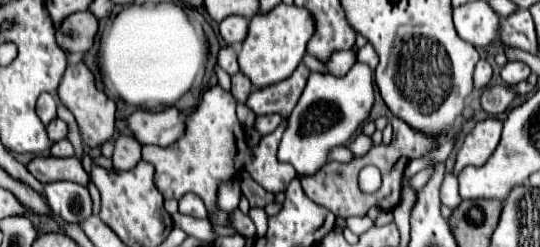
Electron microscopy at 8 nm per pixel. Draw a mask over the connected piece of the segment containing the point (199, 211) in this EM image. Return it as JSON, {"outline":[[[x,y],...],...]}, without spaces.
{"outline":[[[186,194],[180,198],[180,212],[186,216],[194,216],[194,218],[206,218],[208,216],[204,202],[196,194]]]}

